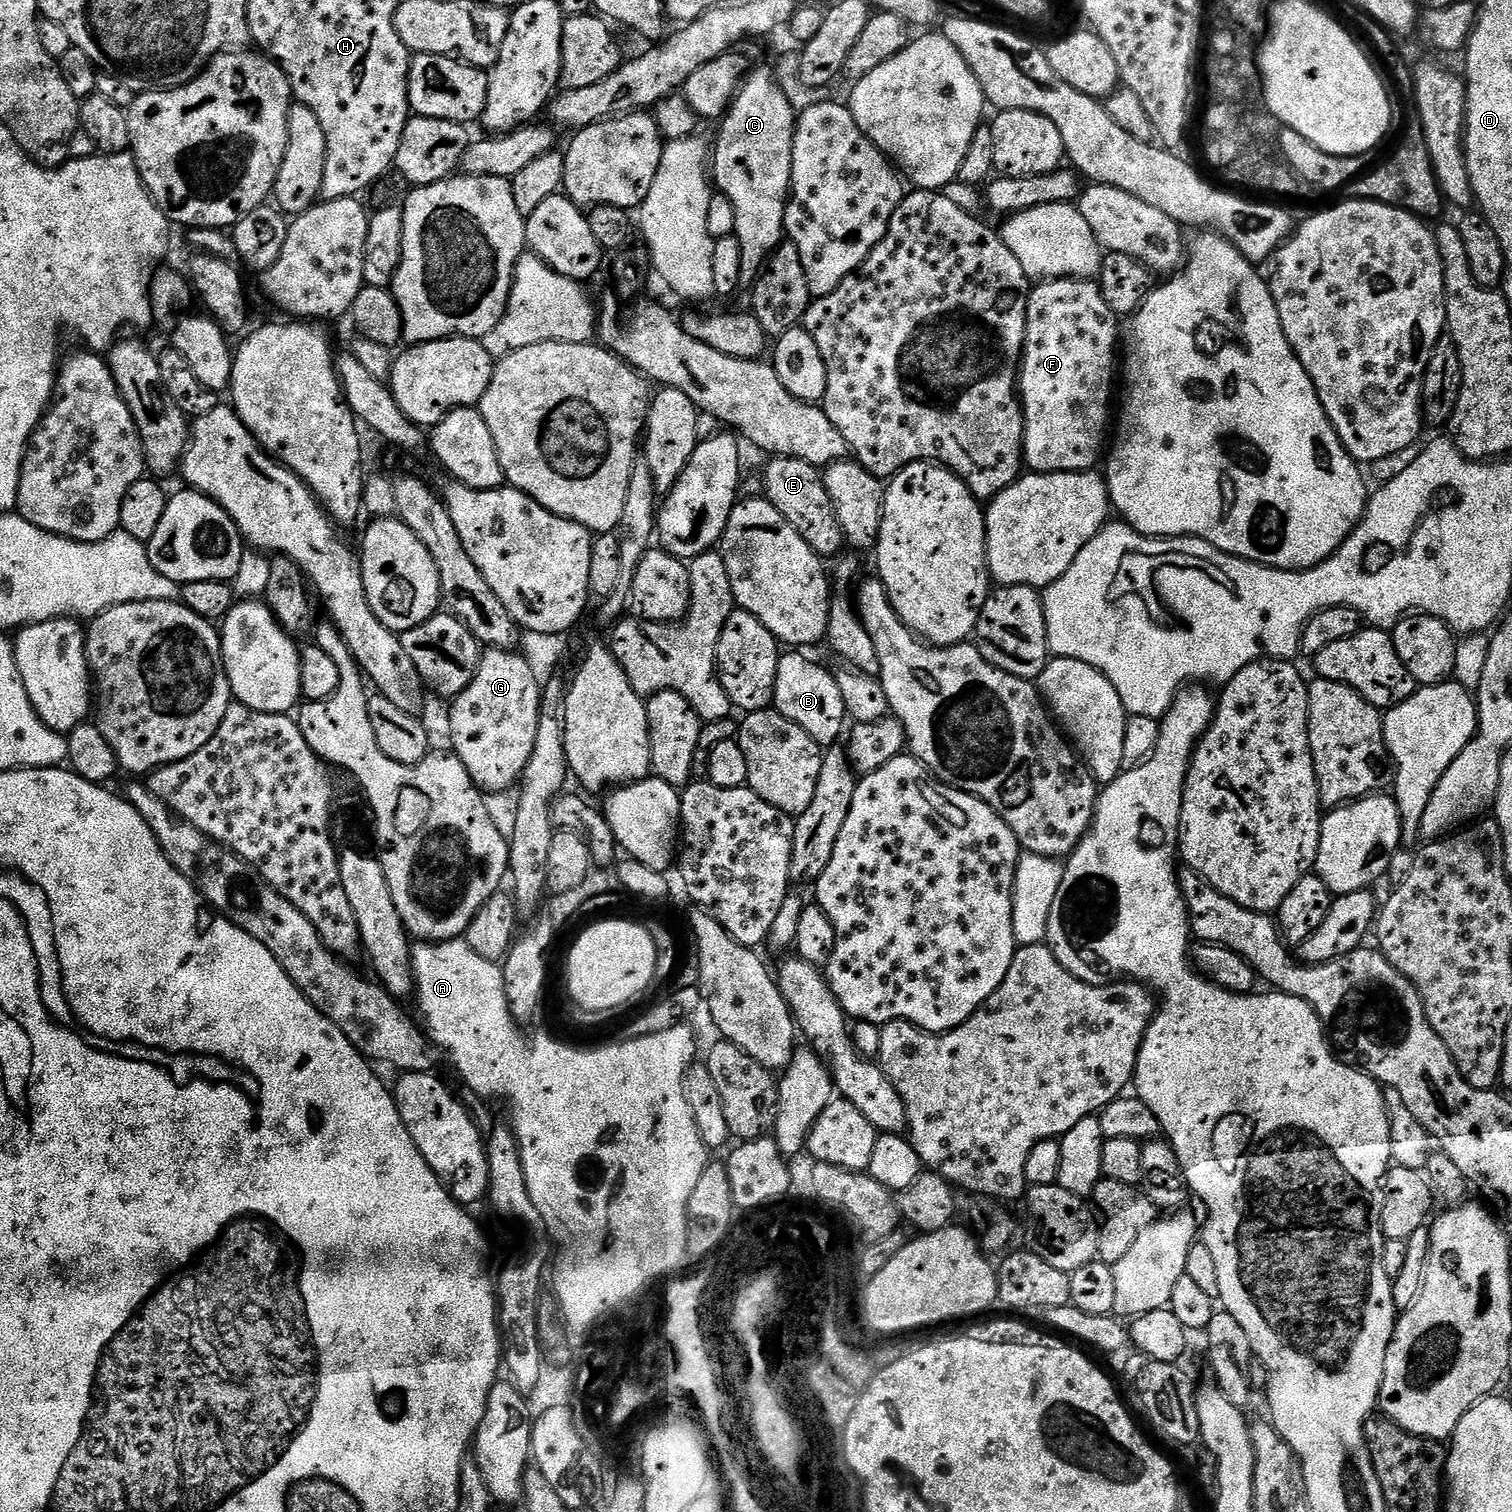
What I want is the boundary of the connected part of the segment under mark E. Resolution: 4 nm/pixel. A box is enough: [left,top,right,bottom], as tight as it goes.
[763,456,846,558]

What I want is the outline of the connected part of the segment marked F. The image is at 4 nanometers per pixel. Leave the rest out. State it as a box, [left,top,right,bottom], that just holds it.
[1018,279,1122,472]

